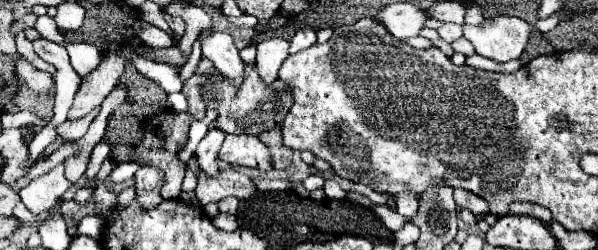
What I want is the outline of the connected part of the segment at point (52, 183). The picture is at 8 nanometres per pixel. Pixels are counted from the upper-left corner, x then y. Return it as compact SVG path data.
M58 164L48 174L32 180L26 188L22 188L22 192L24 200L34 200L34 214L46 214L70 186L72 184L64 178L64 166Z

